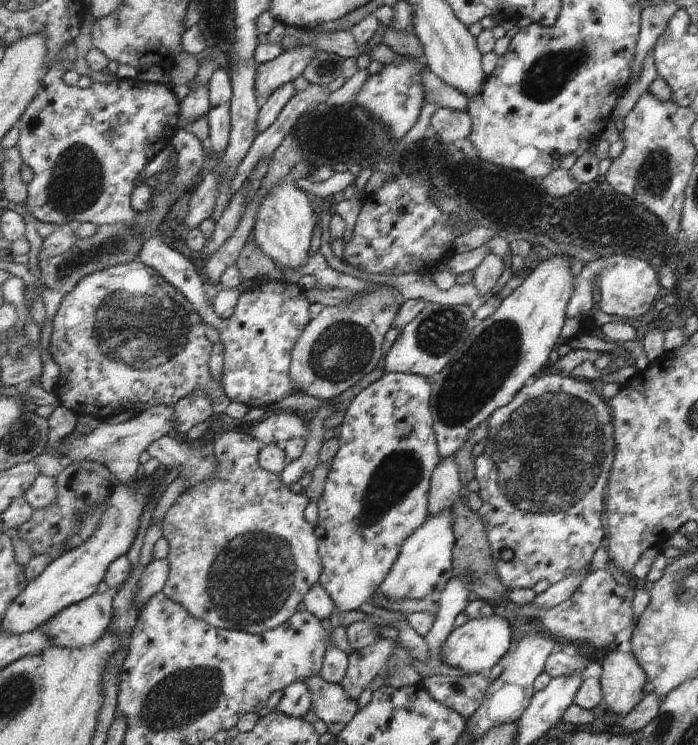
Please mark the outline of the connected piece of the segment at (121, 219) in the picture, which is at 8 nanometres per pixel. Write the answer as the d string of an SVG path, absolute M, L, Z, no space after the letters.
M73 42L69 45L65 45L65 49L61 50L59 54L59 62L55 66L48 68L47 74L44 78L44 85L40 88L40 93L37 94L37 98L33 100L32 104L25 110L23 118L17 123L19 129L19 139L17 141L17 148L21 152L21 158L23 158L23 164L29 166L33 171L33 179L28 183L28 197L25 202L27 210L37 220L43 223L57 223L58 225L65 226L73 220L78 220L80 223L95 223L96 225L112 225L113 223L121 223L123 225L138 226L138 212L132 205L132 192L136 189L135 178L139 178L145 170L145 166L151 162L152 158L155 158L159 152L165 150L165 146L172 144L173 136L178 131L178 122L181 114L181 104L175 94L173 94L173 85L165 84L149 84L149 82L141 82L134 79L119 79L114 78L109 83L94 83L87 89L79 88L79 86L67 86L63 82L63 76L65 72L73 69L73 55L77 50Z

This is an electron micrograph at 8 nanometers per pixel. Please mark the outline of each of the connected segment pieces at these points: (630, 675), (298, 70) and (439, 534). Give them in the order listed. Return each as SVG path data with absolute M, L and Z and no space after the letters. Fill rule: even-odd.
M613 650L605 656L602 662L602 675L599 679L600 690L602 693L605 709L613 714L627 714L633 710L633 706L641 701L644 696L643 686L647 678L641 666L637 664L635 656L631 652L625 653L619 650Z
M305 44L283 52L273 61L259 65L256 72L256 92L258 95L271 95L283 84L297 80L317 58L317 54L319 50Z
M451 509L434 517L430 516L428 521L404 542L398 561L376 594L383 599L395 599L399 602L403 599L420 601L435 593L441 593L455 576L452 563L453 547L456 546L453 521L456 520L452 518Z

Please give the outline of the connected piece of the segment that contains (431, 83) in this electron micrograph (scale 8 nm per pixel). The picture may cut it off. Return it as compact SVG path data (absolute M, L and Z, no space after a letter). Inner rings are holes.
M425 62L421 68L421 78L425 88L425 102L433 102L439 109L469 110L470 98L458 88L446 84Z

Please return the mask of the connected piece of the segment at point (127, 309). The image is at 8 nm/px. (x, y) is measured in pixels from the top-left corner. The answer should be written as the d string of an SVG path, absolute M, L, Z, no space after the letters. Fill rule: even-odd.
M137 260L114 267L107 266L105 270L91 273L83 278L70 293L63 296L53 318L53 333L48 350L53 360L59 365L59 378L54 393L64 407L70 408L78 416L89 414L101 422L105 421L108 417L123 414L123 412L136 411L137 413L142 413L151 407L159 405L173 407L181 398L191 394L193 390L204 388L212 400L214 417L218 417L227 410L227 406L231 404L232 400L224 391L223 383L221 381L215 382L213 376L211 376L211 368L209 368L209 360L211 358L209 356L213 352L213 343L205 334L206 327L207 325L203 322L201 315L194 309L193 303L189 302L189 299L176 286L173 286L164 275L159 274L157 270L151 268L148 264Z

